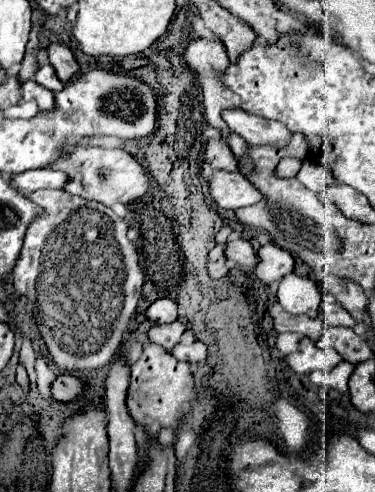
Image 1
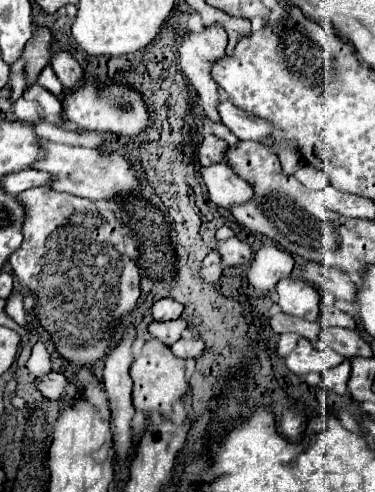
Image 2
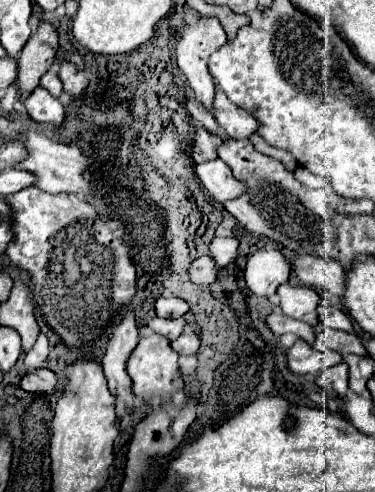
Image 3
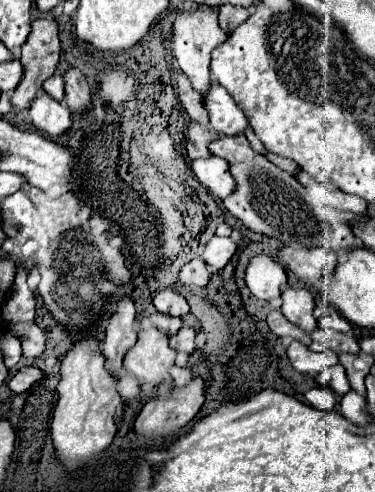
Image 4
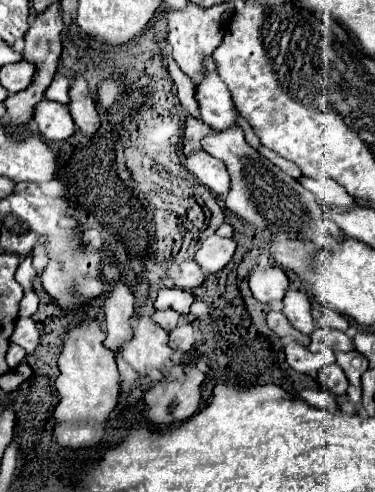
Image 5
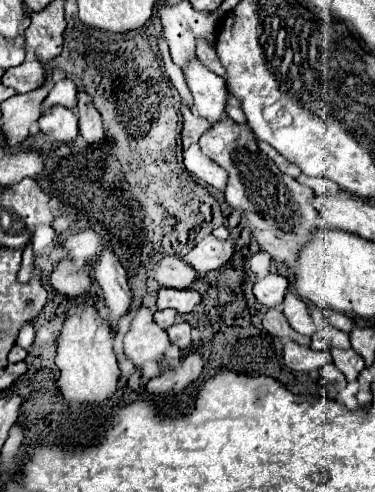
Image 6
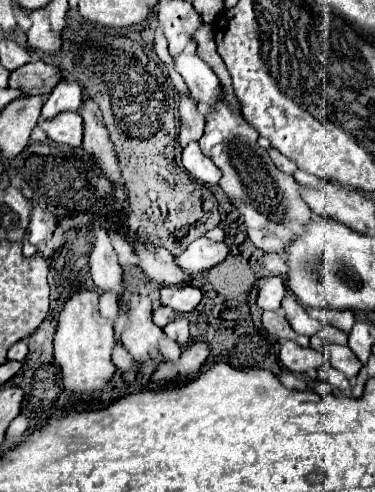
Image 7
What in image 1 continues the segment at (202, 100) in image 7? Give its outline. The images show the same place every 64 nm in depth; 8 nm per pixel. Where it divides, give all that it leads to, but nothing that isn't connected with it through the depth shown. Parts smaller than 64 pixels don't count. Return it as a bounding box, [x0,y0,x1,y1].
[222,108,290,146]

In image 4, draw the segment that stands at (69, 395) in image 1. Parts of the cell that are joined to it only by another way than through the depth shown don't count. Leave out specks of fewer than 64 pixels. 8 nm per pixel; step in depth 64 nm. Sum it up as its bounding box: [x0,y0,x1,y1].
[6,366,44,392]

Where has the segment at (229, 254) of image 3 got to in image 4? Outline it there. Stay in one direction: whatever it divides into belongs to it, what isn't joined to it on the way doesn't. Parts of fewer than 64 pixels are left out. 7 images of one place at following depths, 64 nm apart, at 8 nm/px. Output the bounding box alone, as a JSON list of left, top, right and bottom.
[200,236,238,272]

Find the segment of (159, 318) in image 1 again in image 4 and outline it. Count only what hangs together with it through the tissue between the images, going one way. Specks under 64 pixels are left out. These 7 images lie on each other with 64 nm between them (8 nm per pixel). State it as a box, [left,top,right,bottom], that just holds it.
[154,290,190,316]

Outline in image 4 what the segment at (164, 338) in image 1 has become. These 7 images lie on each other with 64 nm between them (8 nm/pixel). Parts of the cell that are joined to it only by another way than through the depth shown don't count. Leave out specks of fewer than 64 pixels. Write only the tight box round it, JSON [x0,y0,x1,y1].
[150,312,182,336]

